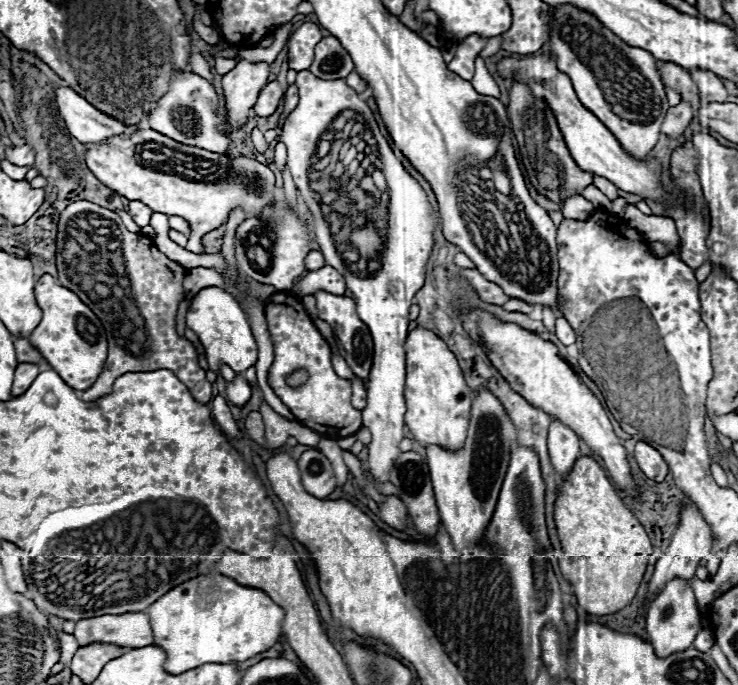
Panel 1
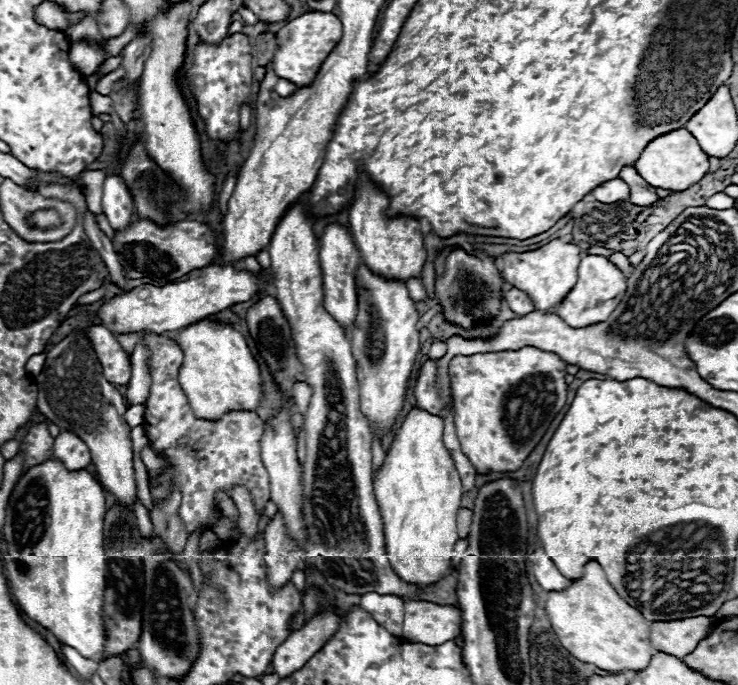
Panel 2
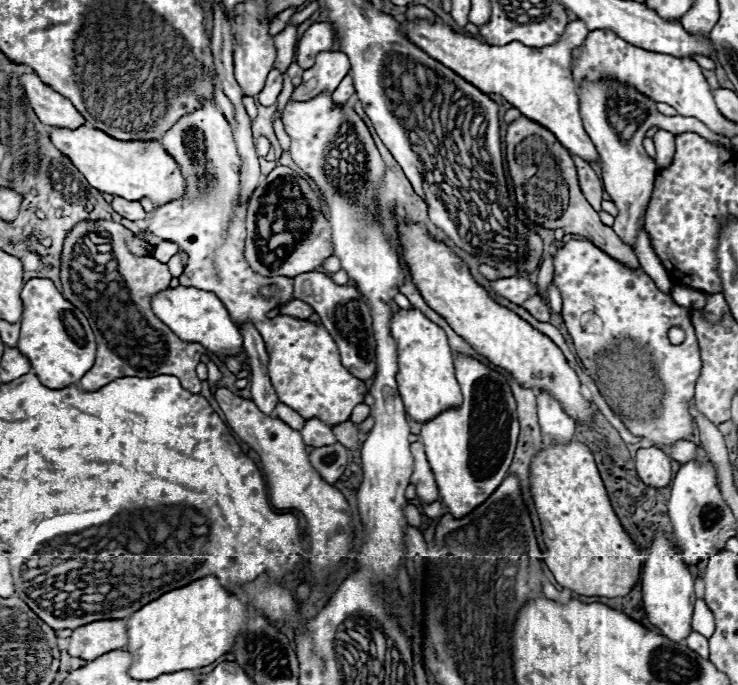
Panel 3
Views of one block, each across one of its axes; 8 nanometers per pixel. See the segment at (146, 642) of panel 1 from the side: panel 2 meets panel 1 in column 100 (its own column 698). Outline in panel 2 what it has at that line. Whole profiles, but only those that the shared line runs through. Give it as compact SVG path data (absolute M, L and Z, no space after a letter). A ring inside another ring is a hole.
M694 616L672 622L652 622L650 644L658 652L666 652L678 658L690 654L700 640L704 640L712 630L712 618Z

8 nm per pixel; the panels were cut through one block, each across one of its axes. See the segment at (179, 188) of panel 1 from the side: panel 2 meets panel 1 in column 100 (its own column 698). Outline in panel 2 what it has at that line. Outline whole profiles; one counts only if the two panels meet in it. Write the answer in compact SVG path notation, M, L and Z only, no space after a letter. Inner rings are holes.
M680 128L678 132L668 132L666 136L652 140L644 148L642 156L636 160L634 168L650 186L672 190L672 192L682 192L690 188L692 184L700 182L708 174L710 162L708 162L708 156L702 152L698 140L686 128Z

